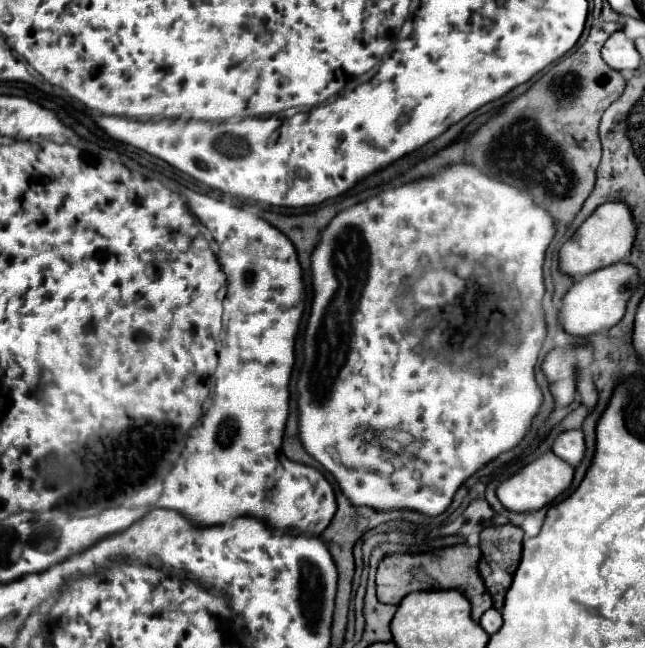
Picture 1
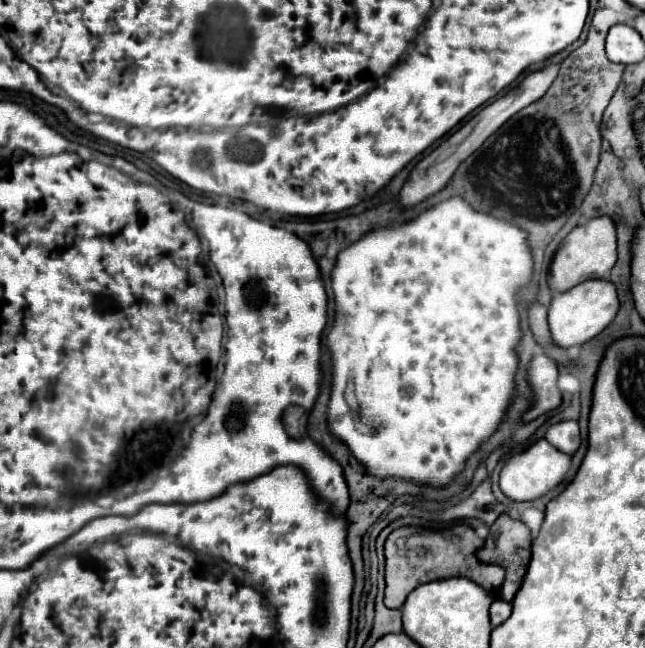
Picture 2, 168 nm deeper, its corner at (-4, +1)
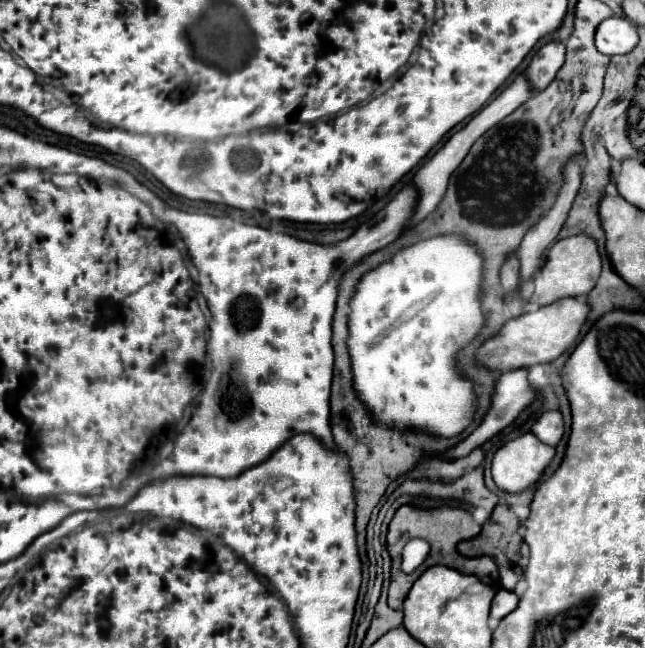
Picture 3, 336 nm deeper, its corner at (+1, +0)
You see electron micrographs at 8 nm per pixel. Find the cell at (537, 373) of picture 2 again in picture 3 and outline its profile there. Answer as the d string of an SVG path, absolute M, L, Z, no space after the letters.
M526 369L502 373L502 375L496 379L496 383L494 383L492 403L490 403L490 409L486 411L486 415L482 417L482 423L480 423L466 439L462 439L460 443L456 443L452 449L448 449L448 451L446 451L444 455L440 455L440 457L442 457L442 459L460 459L460 457L468 455L472 449L484 445L488 439L492 439L496 433L500 433L504 427L508 427L508 425L520 415L520 411L526 409L526 407L532 403L534 397L536 397L536 393L534 393L534 389L532 389L530 383L528 383L528 371L526 371Z

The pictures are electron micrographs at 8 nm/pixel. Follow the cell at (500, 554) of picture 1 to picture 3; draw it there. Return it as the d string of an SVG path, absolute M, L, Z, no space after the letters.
M498 503L490 515L490 519L484 523L480 535L468 539L468 541L462 541L458 545L458 551L464 555L464 557L474 557L474 555L492 555L496 559L496 565L500 569L500 581L502 581L502 587L504 589L510 589L514 591L518 579L522 577L522 567L520 567L520 545L522 545L522 537L518 535L518 527L520 527L520 521L516 519L516 515L508 509L508 505L502 505Z

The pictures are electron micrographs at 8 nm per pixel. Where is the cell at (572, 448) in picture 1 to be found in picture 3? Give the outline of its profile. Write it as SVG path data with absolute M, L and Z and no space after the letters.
M544 411L532 425L532 431L536 433L536 437L540 437L544 443L548 445L556 445L562 435L564 435L564 423L562 423L562 415L558 411Z

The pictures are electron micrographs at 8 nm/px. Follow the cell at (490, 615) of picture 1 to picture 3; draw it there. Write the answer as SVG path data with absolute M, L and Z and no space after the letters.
M498 589L496 595L494 595L494 601L492 601L492 611L490 611L490 617L500 621L502 617L506 617L510 611L516 609L518 605L518 595L514 591L506 591L506 589Z

